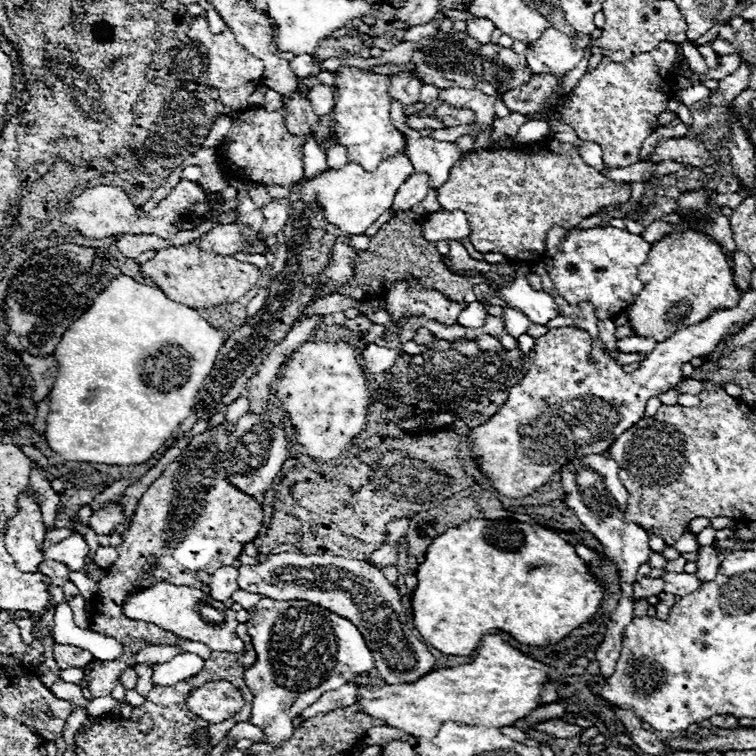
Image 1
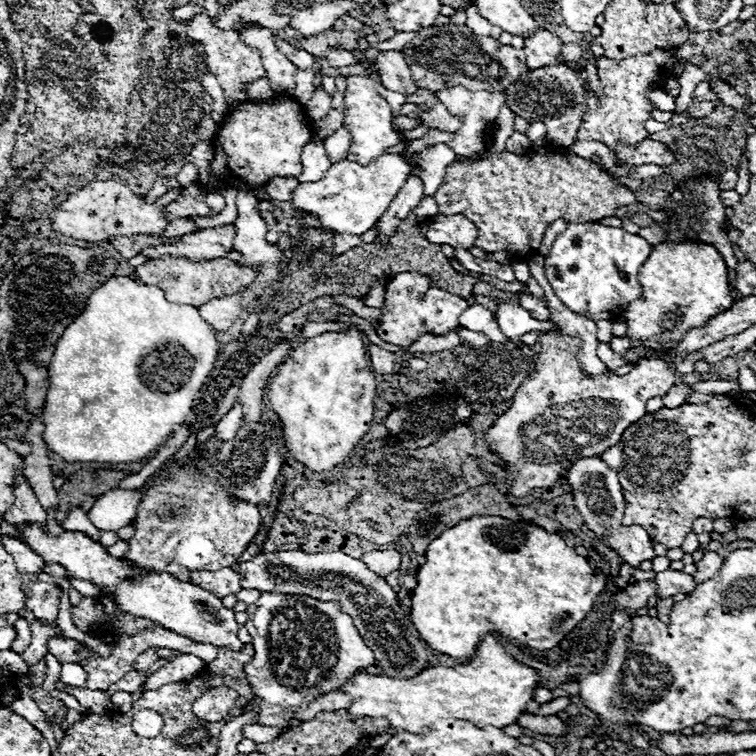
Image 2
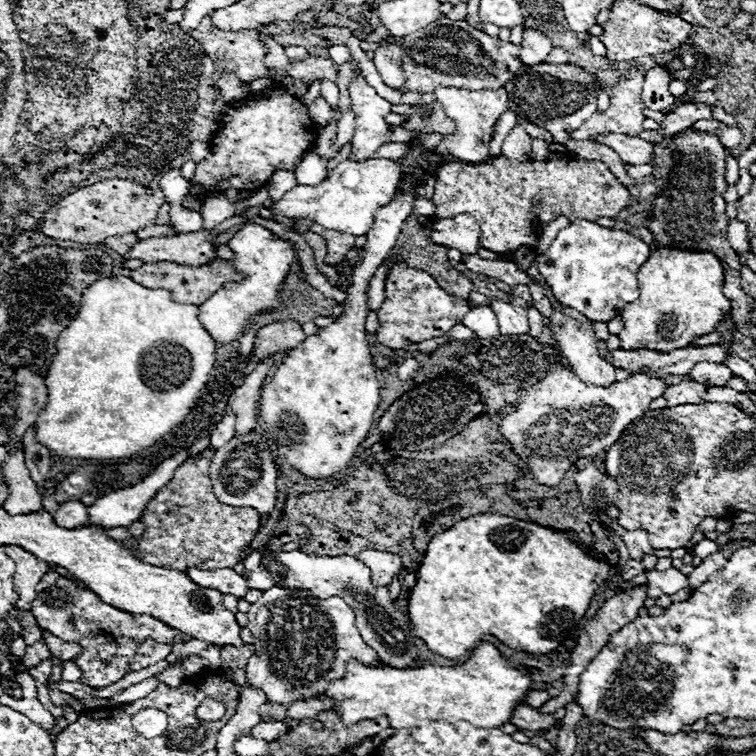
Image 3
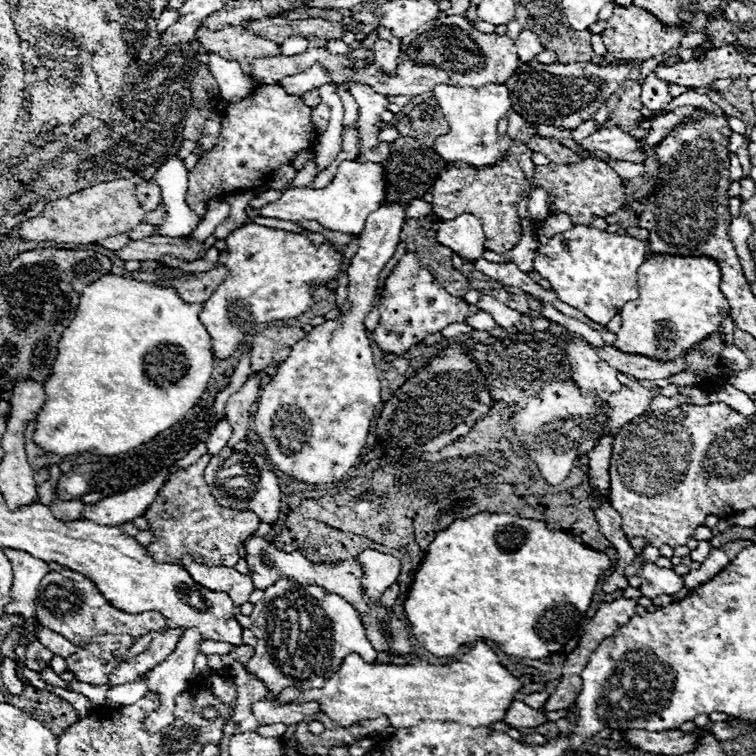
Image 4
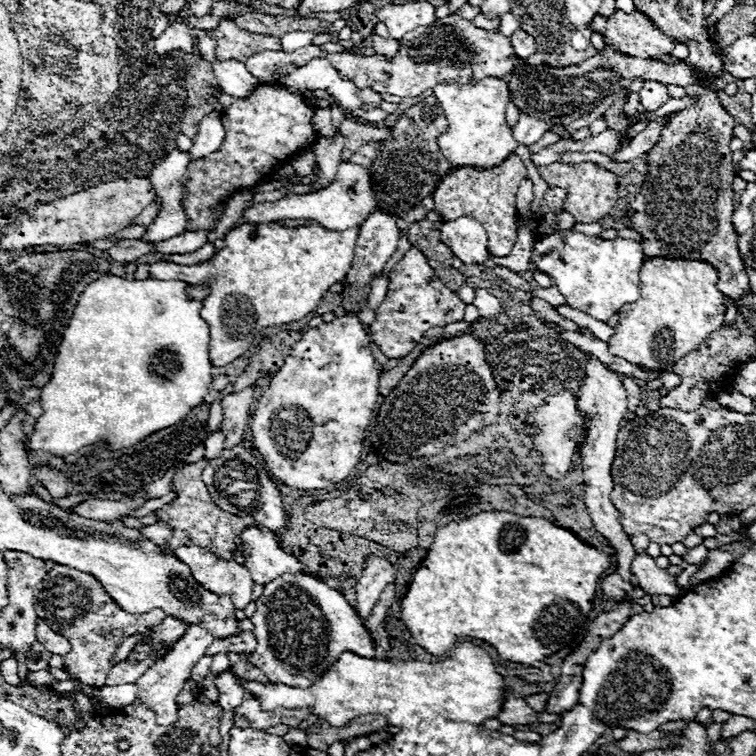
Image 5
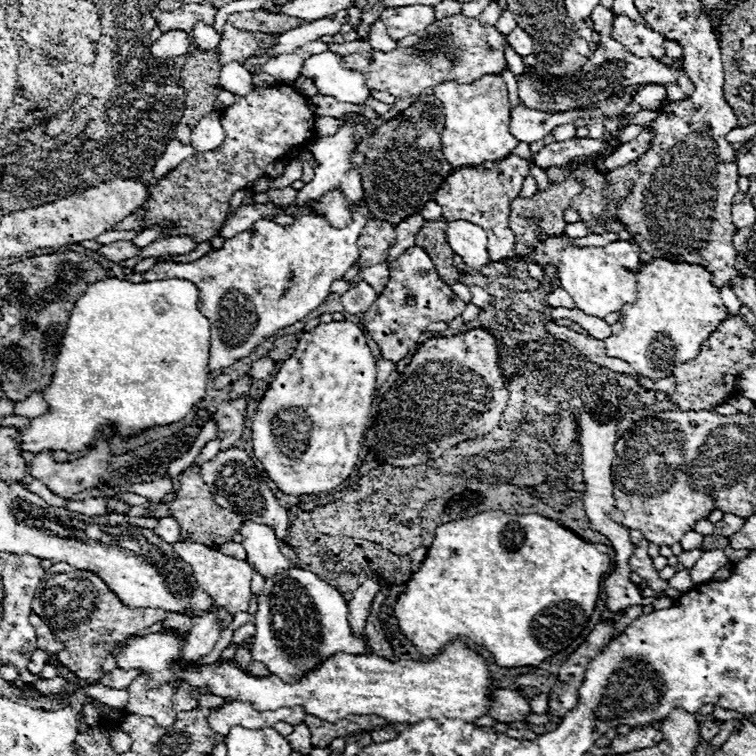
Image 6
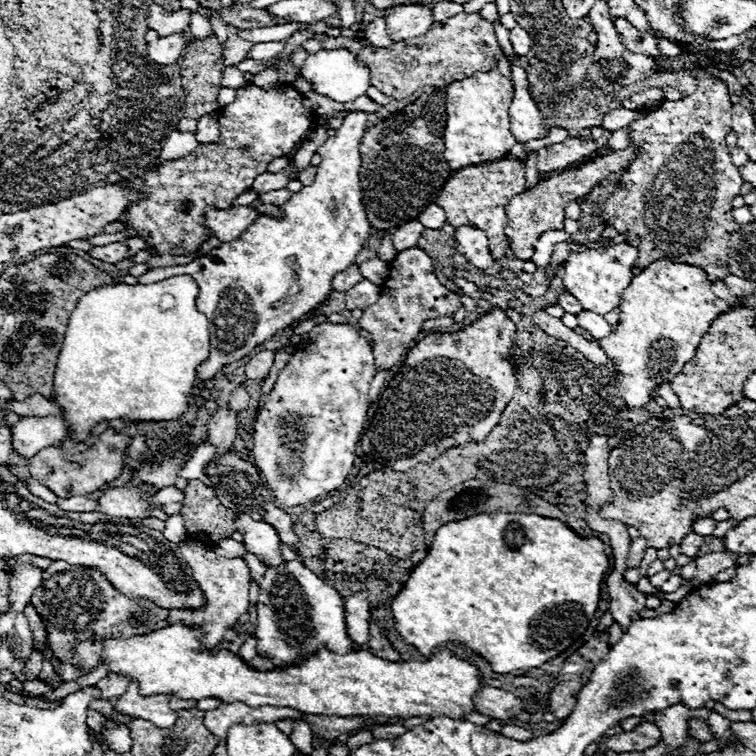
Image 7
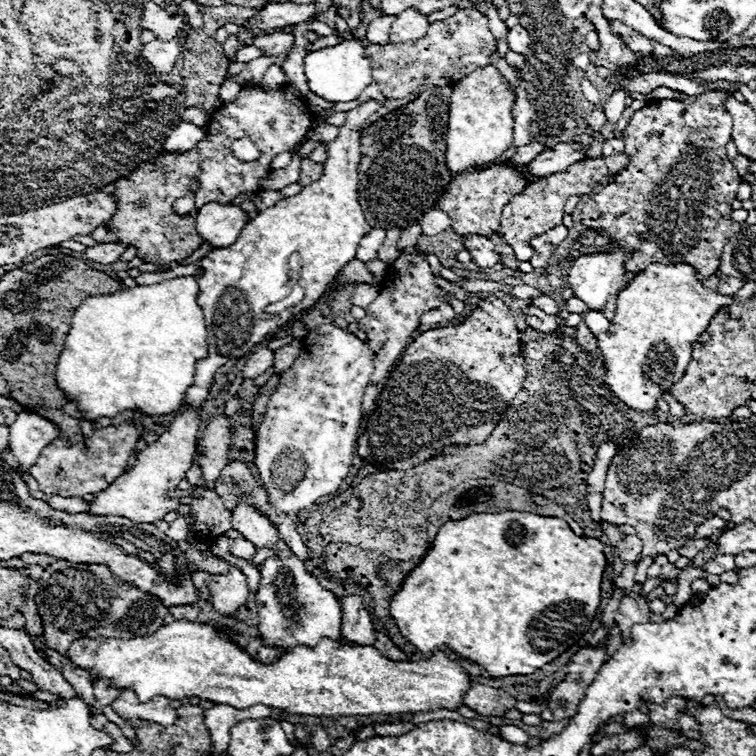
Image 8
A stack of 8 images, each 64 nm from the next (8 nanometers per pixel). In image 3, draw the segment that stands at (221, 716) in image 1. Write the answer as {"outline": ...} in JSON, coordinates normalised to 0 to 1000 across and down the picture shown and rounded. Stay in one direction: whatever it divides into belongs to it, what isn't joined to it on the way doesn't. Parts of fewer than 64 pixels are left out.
{"outline":[[[272,923],[265,929],[265,934],[259,937],[259,944],[265,952],[275,952],[275,955],[283,955],[283,952],[291,952],[299,942],[299,934],[291,929],[291,926],[283,926],[283,923]]]}

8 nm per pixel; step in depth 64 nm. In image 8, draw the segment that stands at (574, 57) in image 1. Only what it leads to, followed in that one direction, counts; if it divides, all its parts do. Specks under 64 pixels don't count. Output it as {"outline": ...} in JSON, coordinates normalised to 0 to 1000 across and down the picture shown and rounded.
{"outline":[[[688,32],[675,37],[675,42],[672,42],[672,61],[675,61],[675,66],[680,66],[685,71],[693,71],[701,63],[701,48],[698,48],[696,37],[690,37]]]}

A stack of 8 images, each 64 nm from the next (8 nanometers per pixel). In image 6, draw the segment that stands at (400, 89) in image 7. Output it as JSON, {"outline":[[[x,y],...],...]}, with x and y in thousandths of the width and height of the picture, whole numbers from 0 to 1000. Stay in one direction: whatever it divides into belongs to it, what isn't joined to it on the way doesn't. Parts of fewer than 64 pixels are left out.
{"outline":[[[603,19],[577,26],[563,40],[526,53],[521,69],[495,66],[487,71],[460,71],[452,77],[452,87],[481,98],[487,119],[503,119],[524,130],[540,130],[585,108],[601,106],[616,111],[638,103],[640,98],[664,98],[669,90],[667,66],[669,53],[653,34],[638,34],[630,24]]]}

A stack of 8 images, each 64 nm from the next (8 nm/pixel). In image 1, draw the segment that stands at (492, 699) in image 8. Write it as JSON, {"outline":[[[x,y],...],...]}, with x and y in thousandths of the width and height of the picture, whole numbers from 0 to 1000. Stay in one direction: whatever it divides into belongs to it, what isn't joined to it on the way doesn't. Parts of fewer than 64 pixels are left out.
{"outline":[[[728,952],[728,955],[720,955],[720,958],[712,958],[712,966],[725,968],[733,976],[757,976],[757,974],[767,974],[772,968],[770,960],[751,958],[746,952]]]}

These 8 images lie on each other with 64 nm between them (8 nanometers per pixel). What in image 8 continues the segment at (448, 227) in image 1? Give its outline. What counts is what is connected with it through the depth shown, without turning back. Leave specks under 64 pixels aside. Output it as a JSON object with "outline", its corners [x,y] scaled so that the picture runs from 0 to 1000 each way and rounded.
{"outline":[[[622,310],[611,315],[614,328],[622,333],[624,347],[635,354],[651,354],[661,347],[661,336],[653,333],[653,323],[635,310]]]}

